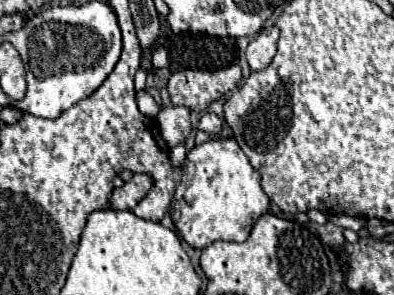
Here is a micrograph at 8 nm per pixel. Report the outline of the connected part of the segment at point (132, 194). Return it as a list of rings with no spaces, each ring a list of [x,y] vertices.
[[[134,175],[128,183],[124,183],[124,187],[112,191],[108,199],[108,207],[114,211],[118,209],[132,211],[136,203],[150,191],[150,187],[152,187],[152,179],[148,179],[148,175]]]

